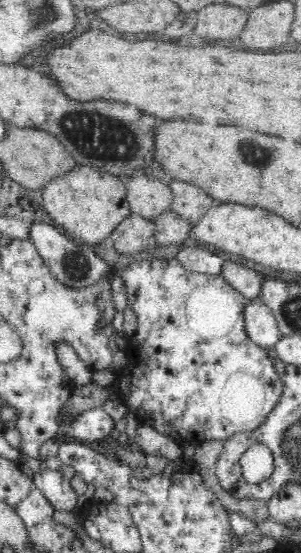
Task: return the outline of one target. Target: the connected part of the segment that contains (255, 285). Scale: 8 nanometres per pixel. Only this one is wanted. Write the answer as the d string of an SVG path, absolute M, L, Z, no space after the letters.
M234 260L222 261L221 276L228 282L230 287L242 294L246 300L260 297L262 276L246 268L244 264Z

